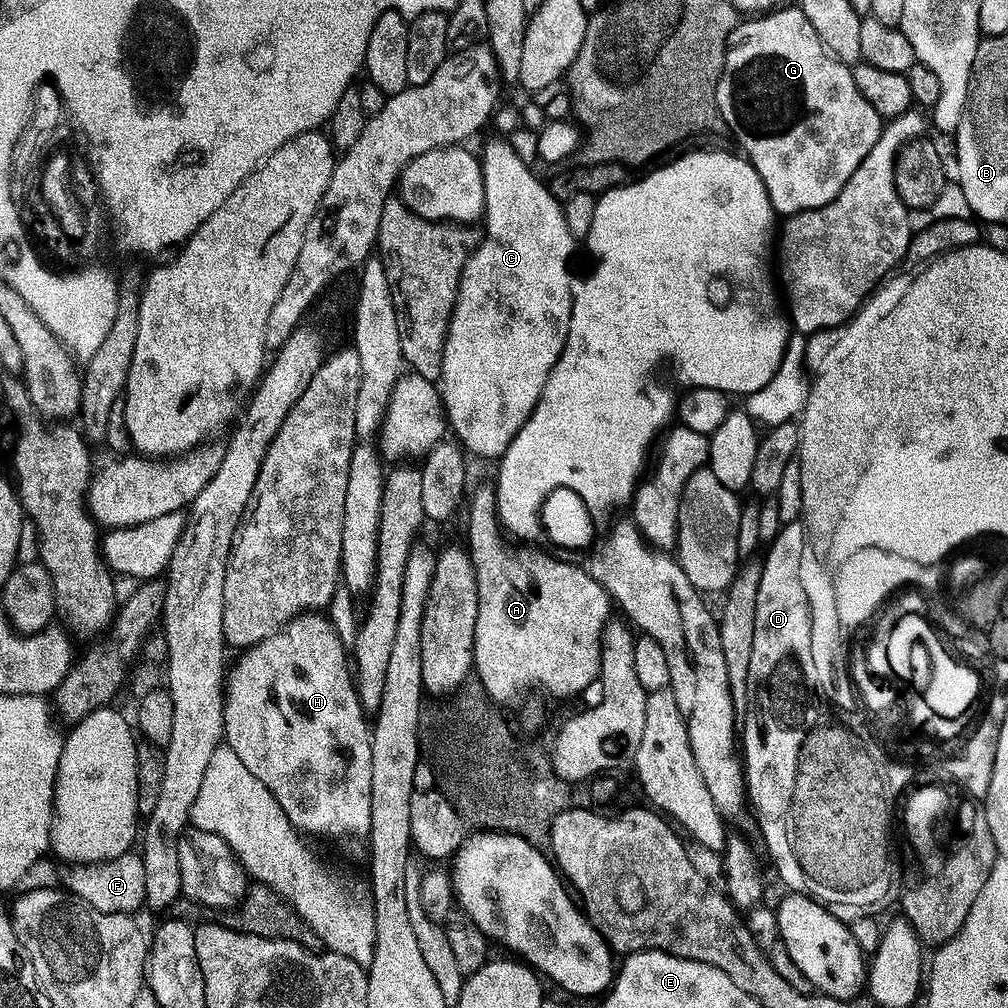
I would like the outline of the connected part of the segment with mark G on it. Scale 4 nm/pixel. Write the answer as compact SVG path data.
M780 6L767 14L757 15L755 18L757 20L748 20L745 24L744 21L737 23L736 29L730 34L728 49L724 55L724 69L716 91L716 101L720 117L724 119L724 128L732 131L733 138L740 143L739 151L752 163L754 170L762 178L762 182L766 186L766 194L772 203L773 213L780 215L781 212L781 217L787 218L794 215L795 212L805 212L811 208L826 206L836 197L842 190L842 186L846 186L850 174L854 174L854 170L858 170L858 162L862 162L862 158L866 158L866 154L870 154L874 142L878 142L882 117L874 110L874 106L870 106L870 102L866 102L866 98L862 98L862 94L858 94L858 86L854 86L851 67L836 59L825 48L824 43L818 38L814 26L810 26L810 18L806 18L806 14L801 8Z

